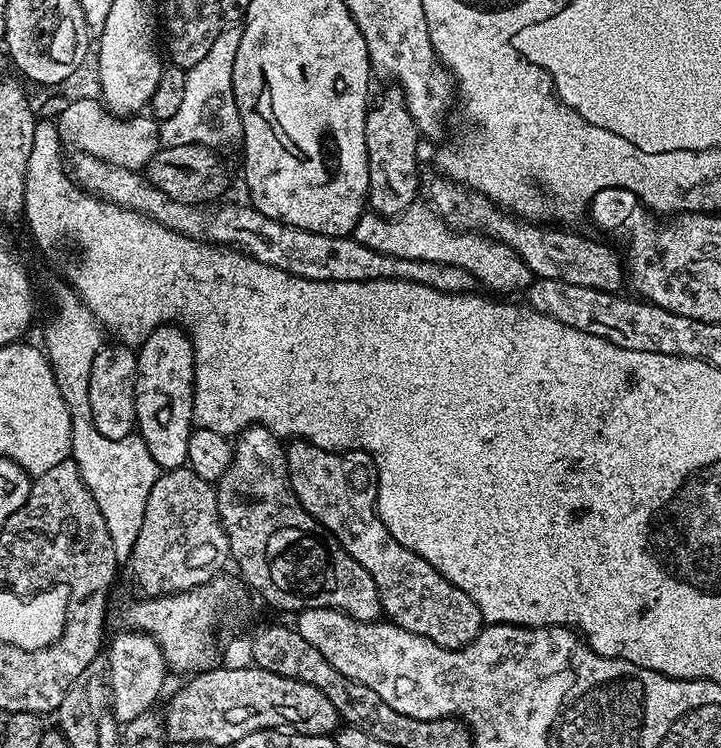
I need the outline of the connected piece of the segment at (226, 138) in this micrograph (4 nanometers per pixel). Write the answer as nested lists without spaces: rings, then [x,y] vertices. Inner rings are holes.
[[[239,27],[222,30],[222,34],[214,38],[214,46],[210,46],[206,58],[202,58],[198,66],[187,69],[186,95],[182,98],[182,107],[174,113],[174,118],[166,118],[160,124],[161,145],[205,144],[207,148],[220,150],[223,144],[232,144],[235,140],[237,143],[241,139],[240,115],[232,85],[238,42],[242,42]]]

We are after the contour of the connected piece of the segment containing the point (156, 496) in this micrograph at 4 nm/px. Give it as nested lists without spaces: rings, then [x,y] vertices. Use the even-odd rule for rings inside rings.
[[[187,466],[161,471],[146,499],[145,517],[142,518],[142,526],[138,530],[138,538],[134,542],[130,557],[132,576],[136,579],[137,586],[144,591],[141,593],[151,598],[188,592],[191,588],[208,583],[219,573],[216,571],[224,563],[229,563],[229,560],[228,539],[218,514],[215,487],[209,481],[198,478],[198,474],[194,474]]]

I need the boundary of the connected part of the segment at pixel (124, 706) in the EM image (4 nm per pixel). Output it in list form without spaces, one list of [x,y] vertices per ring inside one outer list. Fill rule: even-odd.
[[[123,630],[111,637],[106,648],[108,661],[108,690],[112,715],[117,721],[127,722],[138,718],[138,714],[153,711],[156,699],[164,688],[166,665],[162,650],[156,645],[156,639],[146,632]],[[112,644],[112,645],[111,645]],[[108,652],[108,653],[107,653]]]

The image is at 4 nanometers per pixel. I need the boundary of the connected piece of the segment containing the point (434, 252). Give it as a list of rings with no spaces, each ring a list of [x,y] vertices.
[[[420,202],[412,204],[400,216],[378,216],[371,210],[365,211],[356,224],[354,239],[362,242],[362,246],[370,246],[370,250],[378,250],[382,254],[458,266],[474,274],[483,287],[485,284],[493,288],[496,294],[523,293],[534,279],[532,271],[513,248],[498,244],[479,232],[458,232],[433,208]]]

